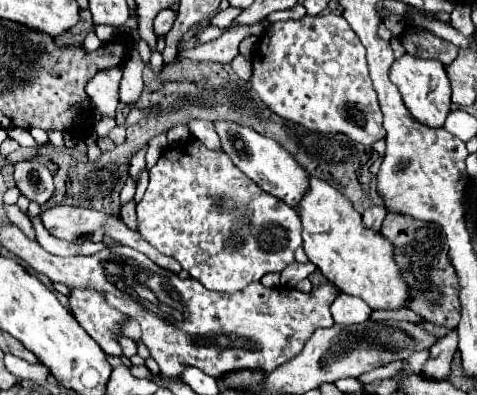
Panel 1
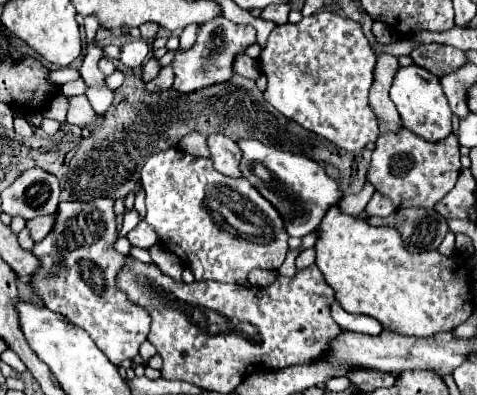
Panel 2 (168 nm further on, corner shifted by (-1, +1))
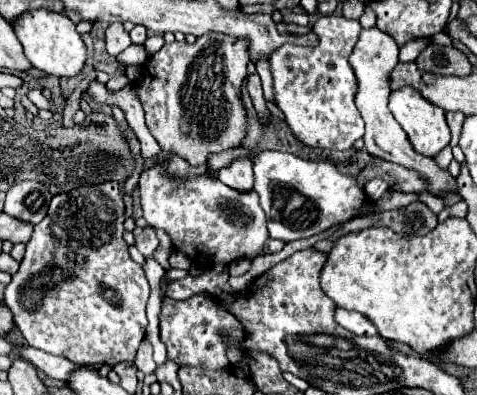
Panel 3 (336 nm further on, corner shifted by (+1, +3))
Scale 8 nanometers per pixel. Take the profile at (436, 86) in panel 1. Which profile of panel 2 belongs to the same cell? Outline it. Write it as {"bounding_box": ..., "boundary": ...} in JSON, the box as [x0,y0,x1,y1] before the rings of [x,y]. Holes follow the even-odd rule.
{"bounding_box":[391,64,453,142],"boundary":[[[415,64],[407,68],[399,68],[391,86],[391,100],[395,102],[401,114],[403,126],[419,134],[421,138],[429,142],[437,142],[437,140],[443,140],[447,134],[451,134],[451,120],[453,120],[451,108],[447,104],[439,78],[429,70],[423,70],[421,66],[415,66]]]}

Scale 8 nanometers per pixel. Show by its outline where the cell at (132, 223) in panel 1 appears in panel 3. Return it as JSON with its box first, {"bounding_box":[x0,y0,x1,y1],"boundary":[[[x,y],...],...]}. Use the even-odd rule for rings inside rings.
{"bounding_box":[133,228,159,256],"boundary":[[[135,228],[133,230],[133,234],[135,234],[135,238],[137,238],[137,250],[143,254],[143,256],[153,256],[153,252],[155,252],[155,248],[159,246],[159,240],[157,240],[157,236],[155,236],[155,232],[151,230],[151,228],[147,228],[147,230],[143,230],[143,228]]]}

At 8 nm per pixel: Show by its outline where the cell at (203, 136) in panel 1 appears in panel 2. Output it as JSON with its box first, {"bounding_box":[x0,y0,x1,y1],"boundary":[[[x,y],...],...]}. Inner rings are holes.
{"bounding_box":[207,132,241,178],"boundary":[[[215,132],[215,134],[207,136],[207,146],[209,146],[215,170],[219,170],[225,176],[235,176],[235,178],[241,176],[241,172],[239,172],[241,150],[237,148],[237,144],[231,138]]]}

